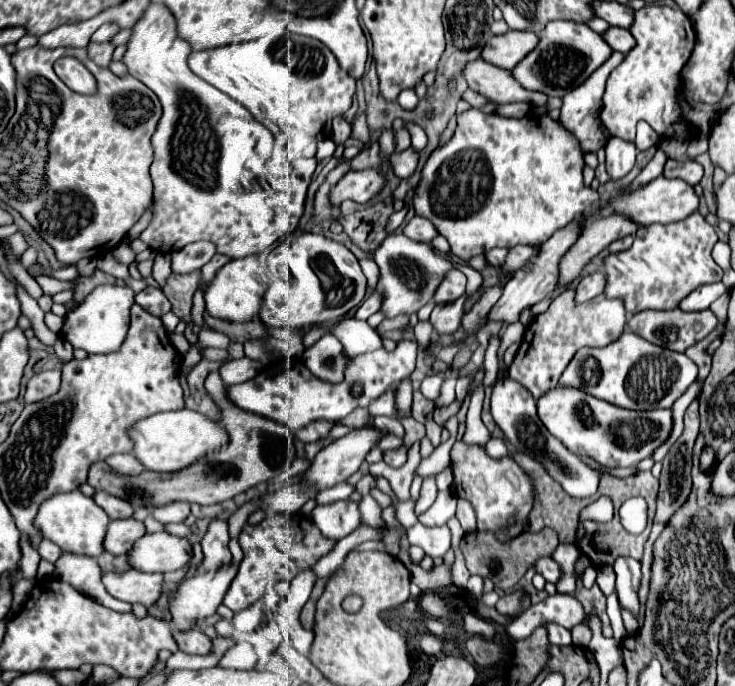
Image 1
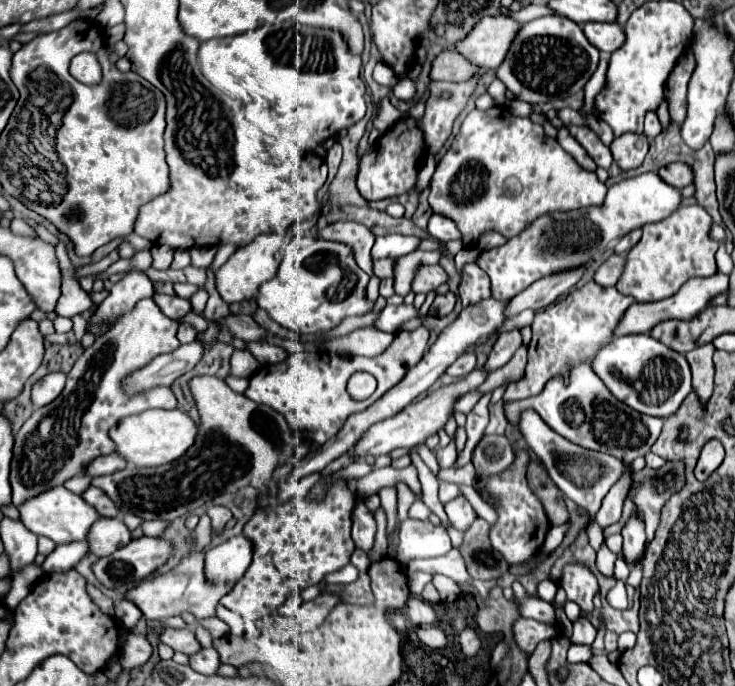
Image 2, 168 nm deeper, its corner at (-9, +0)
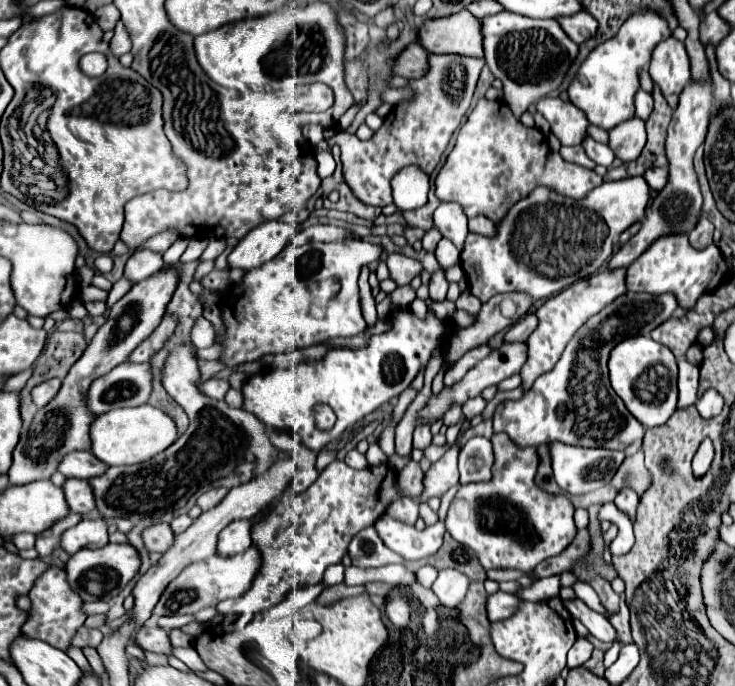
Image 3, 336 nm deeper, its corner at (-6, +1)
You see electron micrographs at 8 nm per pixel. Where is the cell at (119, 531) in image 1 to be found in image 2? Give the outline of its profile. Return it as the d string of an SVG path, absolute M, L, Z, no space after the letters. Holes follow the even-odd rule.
M99 518L89 528L89 552L95 556L109 556L131 540L127 526L119 518Z

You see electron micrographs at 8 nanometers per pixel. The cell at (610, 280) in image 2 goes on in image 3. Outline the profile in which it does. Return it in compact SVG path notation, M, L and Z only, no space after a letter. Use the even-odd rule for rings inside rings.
M690 81L686 89L680 95L680 103L672 115L672 123L668 127L668 139L666 139L666 155L670 161L668 167L668 185L652 199L650 209L646 213L646 219L642 221L640 231L626 243L622 245L612 259L608 261L608 269L618 269L618 267L628 267L636 257L648 249L652 241L656 241L662 235L668 233L690 233L700 217L700 207L702 207L702 193L698 187L698 179L692 167L692 157L696 149L702 145L710 127L710 117L712 117L712 83L710 81Z

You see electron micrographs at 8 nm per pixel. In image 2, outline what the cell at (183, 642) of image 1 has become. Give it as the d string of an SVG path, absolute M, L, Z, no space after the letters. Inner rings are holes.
M163 628L163 630L159 632L159 640L161 640L163 644L171 646L175 652L183 652L183 654L187 654L187 656L191 656L191 654L195 654L195 652L201 650L201 646L199 646L199 642L197 642L193 630L189 630L189 628L181 628L181 630Z

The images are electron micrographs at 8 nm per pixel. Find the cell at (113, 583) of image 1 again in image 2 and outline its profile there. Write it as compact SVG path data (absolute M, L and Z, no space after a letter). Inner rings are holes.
M197 548L195 552L191 552L189 556L185 556L183 560L189 560L187 572L179 572L179 570L171 570L167 574L161 574L149 582L139 584L137 588L133 588L131 592L127 592L127 600L135 602L139 606L139 610L143 612L143 616L147 620L165 620L169 616L179 616L183 612L191 612L195 618L209 618L215 616L215 606L219 604L219 600L235 586L235 584L213 584L207 576L205 576L205 568L203 568L203 558L205 552L203 548Z

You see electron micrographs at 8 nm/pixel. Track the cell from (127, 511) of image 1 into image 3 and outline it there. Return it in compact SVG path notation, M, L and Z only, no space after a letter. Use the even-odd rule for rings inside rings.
M68 479L62 489L64 489L66 501L68 501L72 513L90 515L96 509L94 491L92 491L88 481L84 481L84 479Z

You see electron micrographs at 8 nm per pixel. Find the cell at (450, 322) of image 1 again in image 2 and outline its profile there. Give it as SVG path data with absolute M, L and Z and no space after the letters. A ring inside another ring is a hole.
M453 292L437 294L435 300L433 300L433 304L431 304L431 308L429 308L429 316L447 316L447 314L453 310L455 302L457 302L457 298L455 298Z

